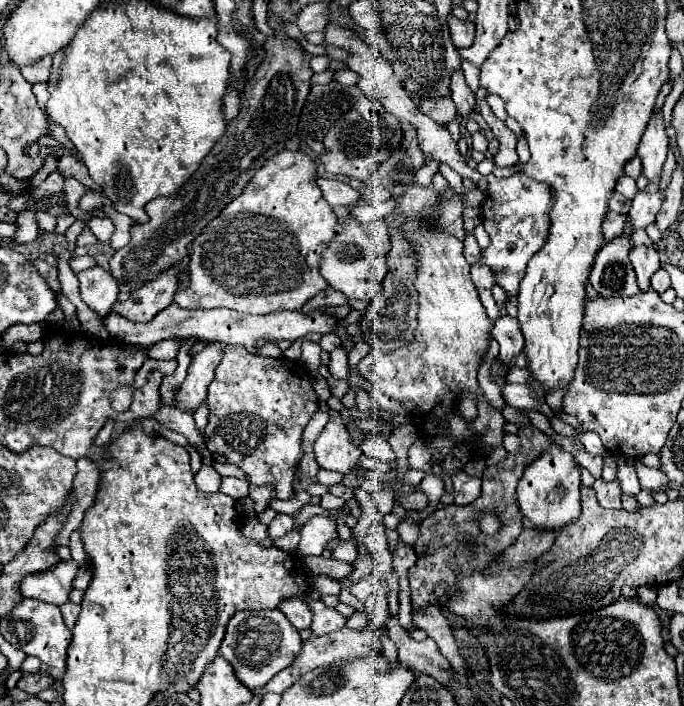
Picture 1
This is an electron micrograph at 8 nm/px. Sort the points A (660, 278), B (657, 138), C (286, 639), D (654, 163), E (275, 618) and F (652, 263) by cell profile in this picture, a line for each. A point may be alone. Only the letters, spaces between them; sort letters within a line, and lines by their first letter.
A
B D
C E
F

